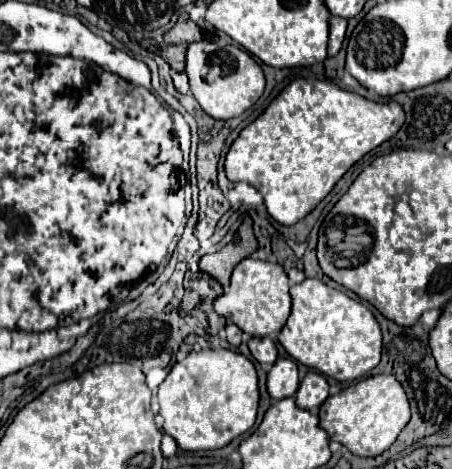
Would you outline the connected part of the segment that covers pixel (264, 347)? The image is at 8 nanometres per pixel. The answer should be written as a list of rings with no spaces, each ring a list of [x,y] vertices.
[[[251,338],[249,350],[259,364],[273,364],[277,360],[277,348],[271,338]]]

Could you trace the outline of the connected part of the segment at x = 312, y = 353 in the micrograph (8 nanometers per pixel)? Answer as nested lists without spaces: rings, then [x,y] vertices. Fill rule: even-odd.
[[[317,278],[293,284],[291,298],[291,316],[279,332],[279,342],[295,360],[339,382],[357,380],[379,364],[383,336],[373,312],[365,304]]]

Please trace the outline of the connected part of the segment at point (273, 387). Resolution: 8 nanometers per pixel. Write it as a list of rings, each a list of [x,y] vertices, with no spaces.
[[[279,358],[267,374],[267,390],[273,400],[295,396],[299,388],[299,370],[295,360]]]

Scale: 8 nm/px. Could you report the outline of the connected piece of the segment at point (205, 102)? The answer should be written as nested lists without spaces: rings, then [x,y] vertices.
[[[207,40],[189,44],[185,72],[189,76],[191,94],[195,96],[199,106],[217,120],[241,116],[259,100],[265,90],[265,76],[261,66],[253,60],[249,52],[235,44],[219,44]]]

